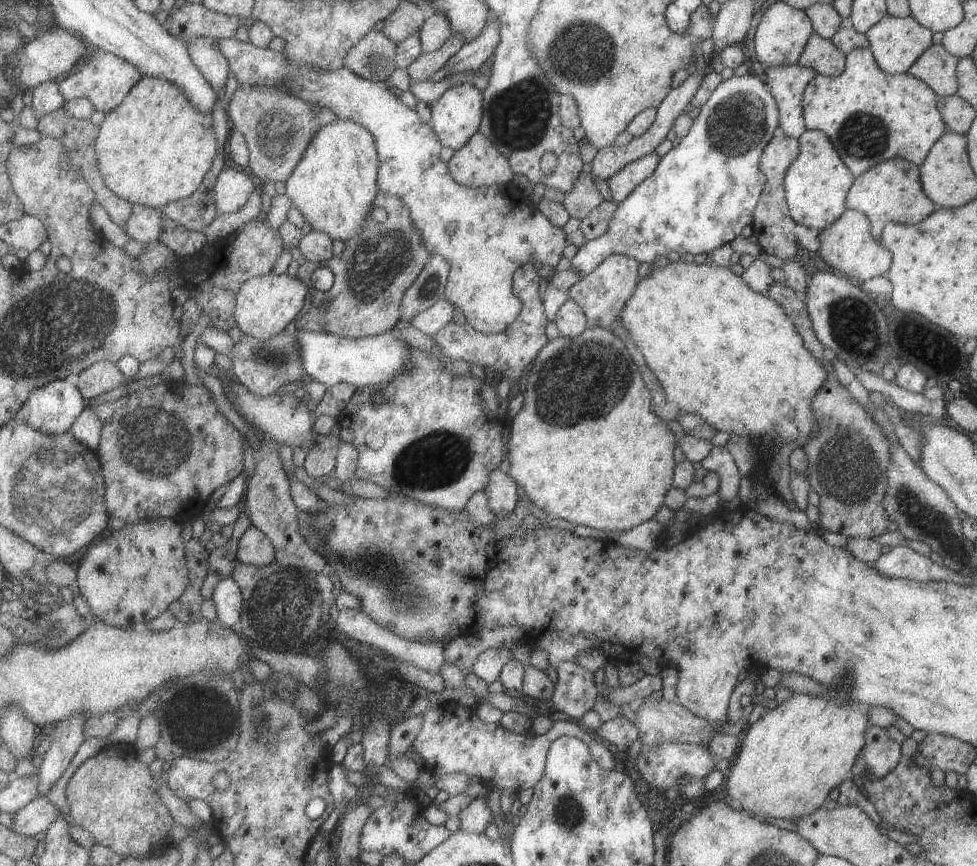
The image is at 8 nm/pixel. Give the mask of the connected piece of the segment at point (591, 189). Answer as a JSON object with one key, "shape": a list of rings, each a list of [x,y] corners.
{"shape":[[[581,170],[575,177],[572,187],[564,194],[562,205],[570,218],[580,221],[602,202],[593,182],[590,173]]]}

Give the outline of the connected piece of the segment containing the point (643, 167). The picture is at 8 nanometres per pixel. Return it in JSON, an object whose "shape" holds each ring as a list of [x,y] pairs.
{"shape":[[[654,152],[649,153],[615,171],[607,180],[613,202],[621,202],[640,182],[643,182],[655,170],[659,159]]]}

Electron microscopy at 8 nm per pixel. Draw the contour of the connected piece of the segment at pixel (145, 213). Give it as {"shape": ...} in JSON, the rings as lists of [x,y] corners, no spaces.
{"shape":[[[135,203],[132,216],[126,220],[123,230],[132,239],[146,245],[159,238],[167,220],[161,218],[161,210],[149,205]]]}

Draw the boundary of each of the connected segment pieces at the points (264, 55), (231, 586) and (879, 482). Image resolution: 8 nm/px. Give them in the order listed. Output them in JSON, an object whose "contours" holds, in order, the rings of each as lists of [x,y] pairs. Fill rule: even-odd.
{"contours":[[[[235,38],[215,40],[218,47],[223,51],[223,54],[228,58],[230,67],[232,68],[232,72],[238,84],[245,83],[248,85],[261,86],[287,85],[288,87],[291,87],[301,98],[311,101],[321,108],[330,108],[339,119],[353,121],[365,128],[368,128],[369,132],[371,132],[376,139],[378,153],[380,154],[380,177],[378,178],[380,190],[386,192],[387,194],[395,195],[403,200],[403,202],[409,207],[411,217],[414,220],[414,225],[422,234],[422,239],[424,240],[425,246],[428,247],[428,250],[433,254],[433,256],[445,254],[444,257],[449,261],[449,280],[445,298],[449,299],[449,302],[454,307],[459,308],[459,310],[463,312],[466,322],[469,323],[469,326],[473,327],[473,330],[481,331],[483,334],[500,333],[505,331],[509,325],[513,324],[516,316],[520,314],[520,310],[522,309],[522,302],[520,301],[520,298],[517,298],[512,291],[513,272],[524,264],[532,264],[535,268],[537,268],[540,280],[545,283],[547,278],[552,276],[553,268],[555,268],[557,262],[561,260],[561,252],[563,252],[563,246],[565,246],[566,240],[562,227],[553,225],[549,219],[546,218],[536,206],[534,206],[529,196],[527,196],[527,192],[523,191],[513,182],[509,182],[507,185],[468,187],[453,180],[448,163],[441,160],[443,143],[441,142],[441,139],[436,136],[436,130],[433,128],[433,125],[430,122],[423,121],[423,118],[419,118],[419,112],[415,110],[415,107],[412,108],[411,106],[407,106],[407,104],[399,98],[397,91],[393,90],[393,87],[385,81],[375,82],[367,80],[366,78],[355,74],[355,72],[347,67],[337,69],[336,71],[322,71],[315,69],[314,67],[295,67],[288,62],[288,58],[283,51],[276,52],[268,48],[262,49],[255,46],[251,42],[241,42]],[[451,222],[455,224],[453,230],[449,230],[449,224],[451,224]]],[[[233,578],[222,580],[216,588],[214,599],[221,622],[229,628],[238,628],[244,611],[244,594]]],[[[773,282],[766,294],[774,300],[792,320],[796,333],[802,338],[803,346],[813,355],[813,358],[825,369],[825,380],[810,398],[810,409],[816,427],[802,444],[802,451],[806,456],[805,482],[810,490],[818,495],[818,526],[820,529],[841,533],[846,537],[860,536],[875,538],[887,532],[888,516],[883,506],[886,491],[886,470],[890,463],[890,444],[885,438],[876,421],[866,410],[849,394],[849,391],[838,381],[832,364],[826,359],[826,349],[817,340],[812,329],[812,322],[806,311],[806,302],[789,287]]]]}

